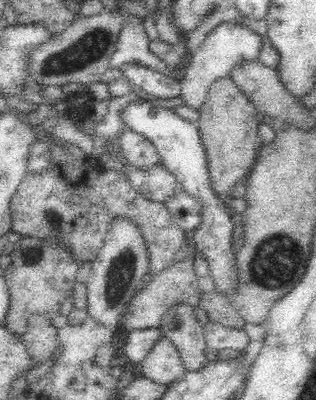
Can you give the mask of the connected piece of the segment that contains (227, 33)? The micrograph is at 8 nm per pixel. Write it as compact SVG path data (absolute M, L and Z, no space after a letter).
M233 22L220 23L192 52L193 57L179 79L181 84L180 98L182 98L184 105L196 113L200 113L204 107L210 83L221 76L228 75L229 70L236 63L258 58L261 49L262 39L256 32Z

